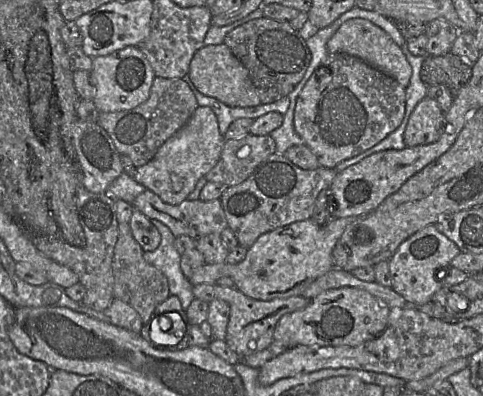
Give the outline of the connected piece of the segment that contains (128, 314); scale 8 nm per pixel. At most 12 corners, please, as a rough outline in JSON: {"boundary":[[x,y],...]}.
{"boundary":[[118,298],[101,311],[80,305],[81,313],[140,333],[138,312]]}

